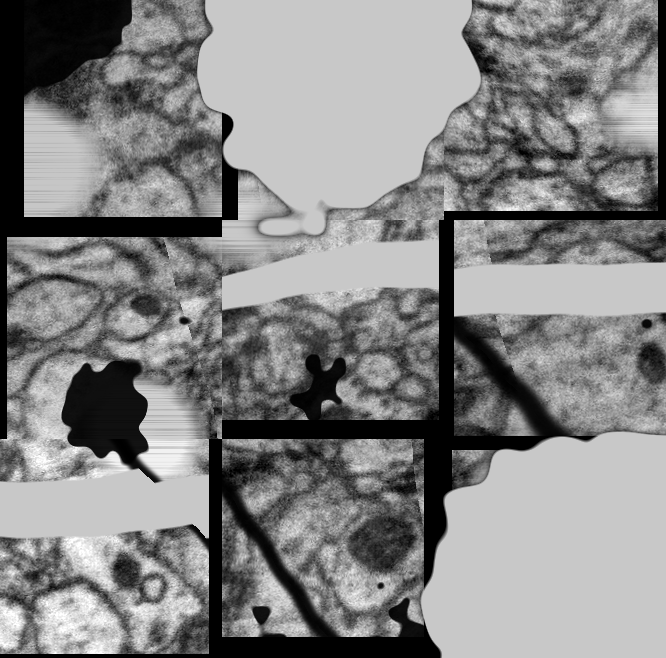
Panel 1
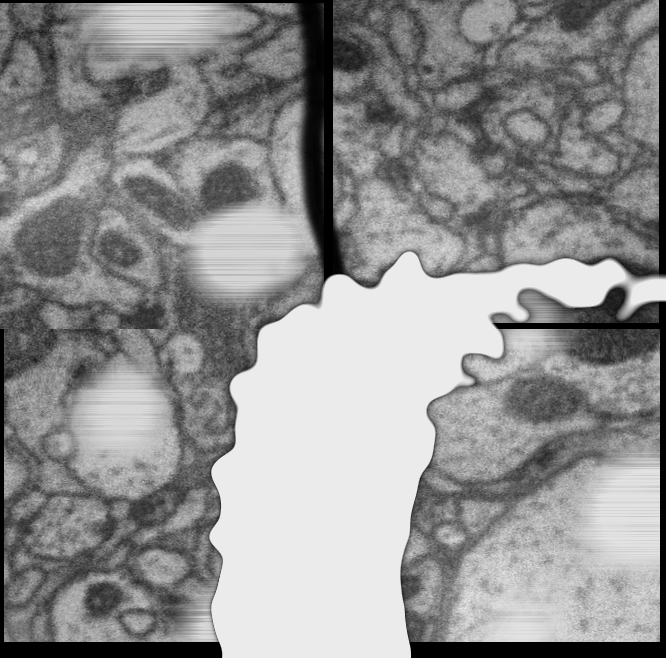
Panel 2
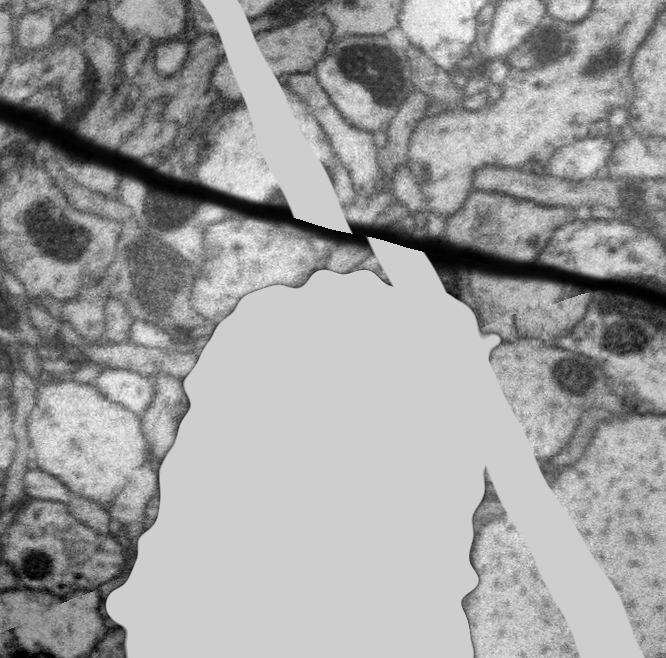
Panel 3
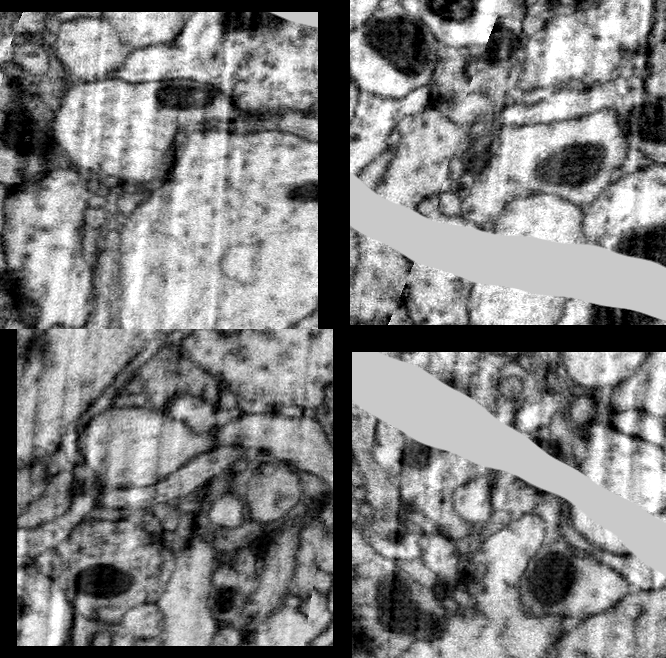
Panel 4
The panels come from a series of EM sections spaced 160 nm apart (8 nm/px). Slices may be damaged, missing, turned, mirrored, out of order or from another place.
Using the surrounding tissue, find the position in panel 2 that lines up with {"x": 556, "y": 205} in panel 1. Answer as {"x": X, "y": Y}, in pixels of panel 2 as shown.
{"x": 557, "y": 230}

